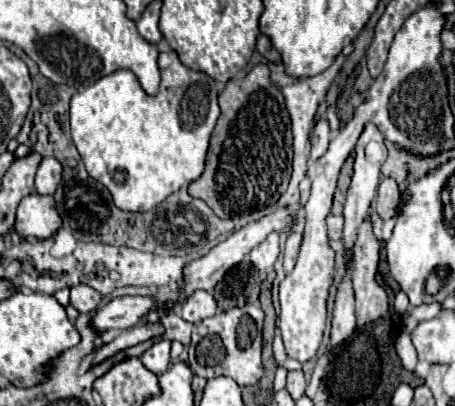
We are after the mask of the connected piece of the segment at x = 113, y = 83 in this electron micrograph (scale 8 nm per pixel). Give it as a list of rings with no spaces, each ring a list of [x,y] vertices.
[[[160,51],[158,65],[162,69],[162,85],[156,95],[148,95],[134,73],[116,71],[76,93],[70,101],[70,133],[86,171],[108,187],[116,207],[122,211],[154,209],[182,185],[196,181],[202,175],[210,133],[220,115],[218,91],[210,75],[186,67],[176,51]]]

